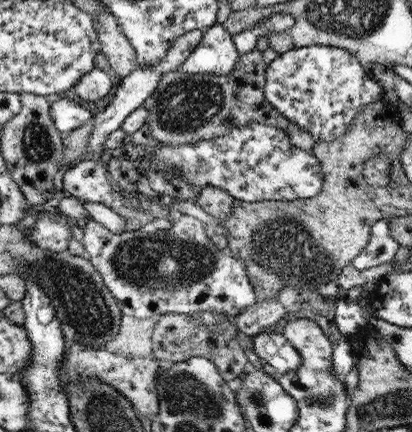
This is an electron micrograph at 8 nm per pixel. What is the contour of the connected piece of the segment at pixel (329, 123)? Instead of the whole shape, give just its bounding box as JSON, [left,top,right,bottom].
[266,45,382,141]

